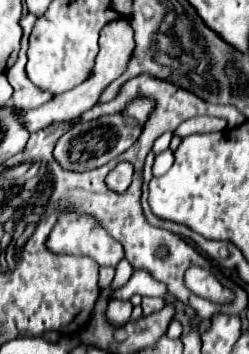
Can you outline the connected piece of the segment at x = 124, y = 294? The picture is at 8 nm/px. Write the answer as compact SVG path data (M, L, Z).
M134 269L130 281L112 293L112 297L116 299L130 299L134 293L138 295L150 295L150 297L162 297L166 293L166 287L160 281L154 281L154 277L150 277L150 273L146 273L144 269Z

